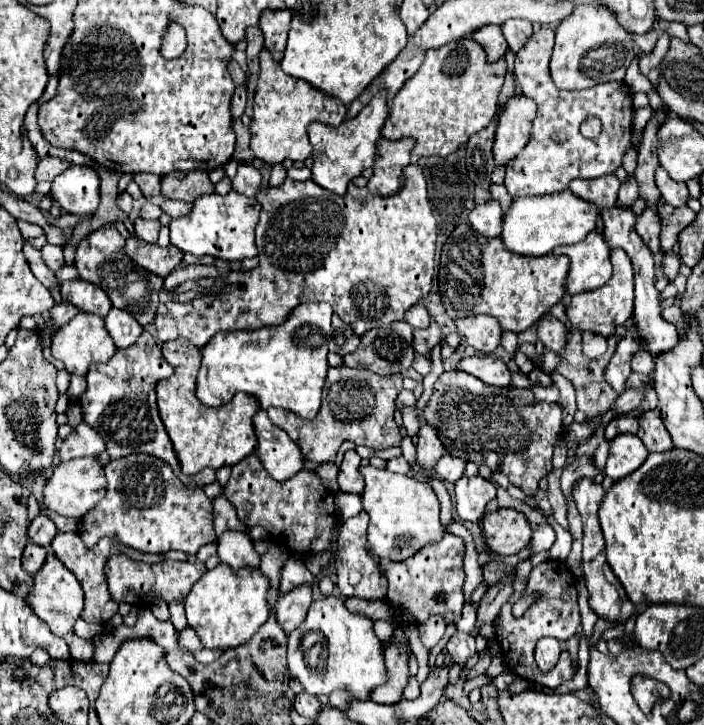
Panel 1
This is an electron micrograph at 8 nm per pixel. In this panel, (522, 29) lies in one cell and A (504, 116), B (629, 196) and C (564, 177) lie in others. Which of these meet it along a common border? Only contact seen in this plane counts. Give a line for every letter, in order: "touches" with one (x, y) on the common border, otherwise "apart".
A: apart
B: apart
C: touches (526, 43)

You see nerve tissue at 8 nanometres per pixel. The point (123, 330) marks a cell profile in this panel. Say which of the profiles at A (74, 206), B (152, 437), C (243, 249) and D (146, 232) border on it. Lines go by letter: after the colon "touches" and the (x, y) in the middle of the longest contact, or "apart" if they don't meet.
A: apart
B: touches (131, 344)
C: apart
D: apart

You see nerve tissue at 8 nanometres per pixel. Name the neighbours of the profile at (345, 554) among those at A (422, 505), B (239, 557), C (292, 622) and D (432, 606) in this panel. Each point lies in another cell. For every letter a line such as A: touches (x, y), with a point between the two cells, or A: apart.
A: touches (366, 534)
B: apart
C: apart
D: touches (385, 578)

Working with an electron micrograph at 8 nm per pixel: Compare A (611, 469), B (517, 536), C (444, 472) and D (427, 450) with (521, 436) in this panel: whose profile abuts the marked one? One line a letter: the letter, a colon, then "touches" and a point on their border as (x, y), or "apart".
A: apart
B: apart
C: touches (456, 456)
D: touches (437, 435)

